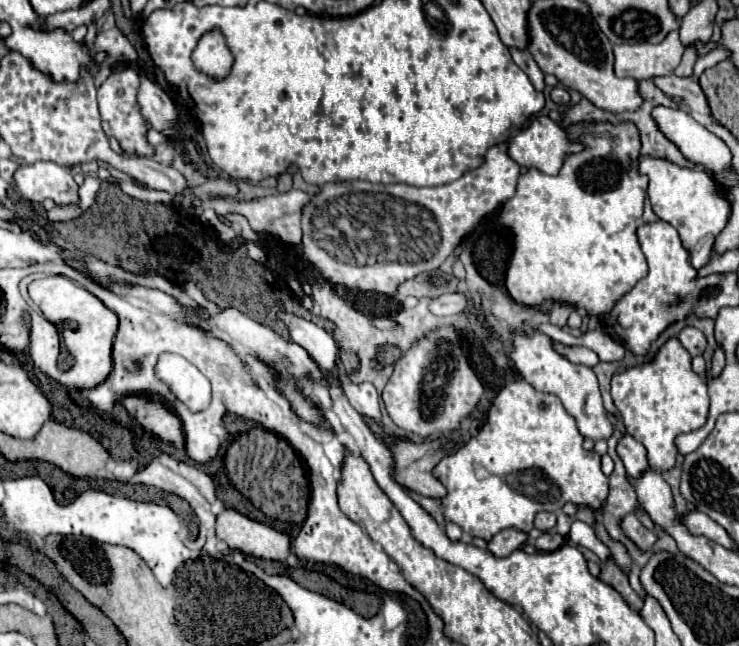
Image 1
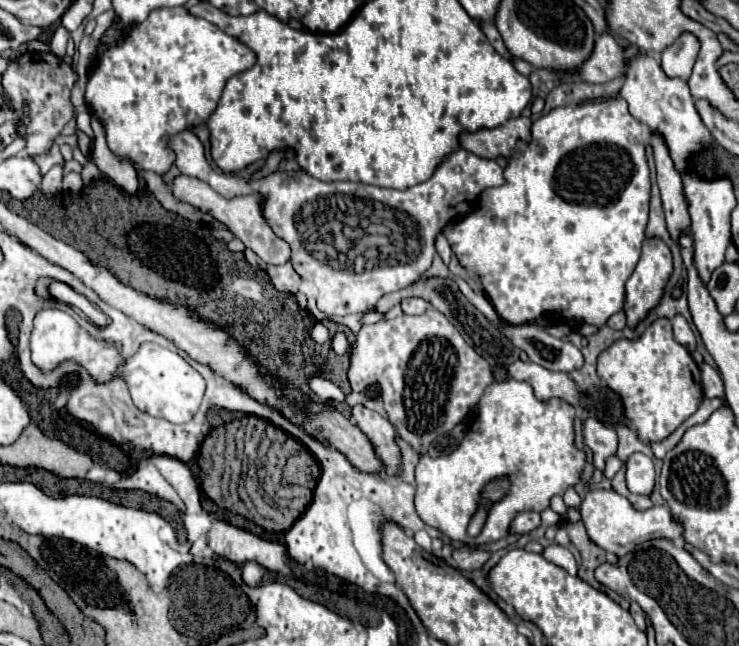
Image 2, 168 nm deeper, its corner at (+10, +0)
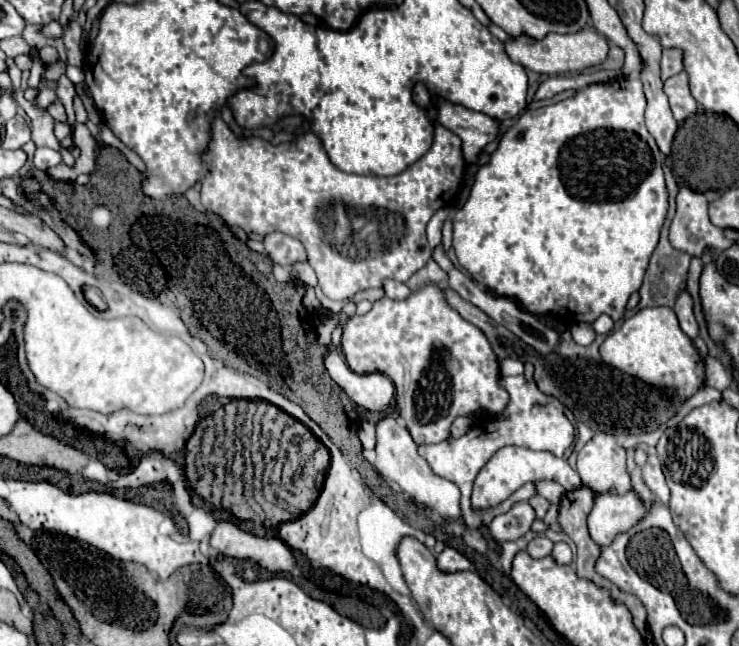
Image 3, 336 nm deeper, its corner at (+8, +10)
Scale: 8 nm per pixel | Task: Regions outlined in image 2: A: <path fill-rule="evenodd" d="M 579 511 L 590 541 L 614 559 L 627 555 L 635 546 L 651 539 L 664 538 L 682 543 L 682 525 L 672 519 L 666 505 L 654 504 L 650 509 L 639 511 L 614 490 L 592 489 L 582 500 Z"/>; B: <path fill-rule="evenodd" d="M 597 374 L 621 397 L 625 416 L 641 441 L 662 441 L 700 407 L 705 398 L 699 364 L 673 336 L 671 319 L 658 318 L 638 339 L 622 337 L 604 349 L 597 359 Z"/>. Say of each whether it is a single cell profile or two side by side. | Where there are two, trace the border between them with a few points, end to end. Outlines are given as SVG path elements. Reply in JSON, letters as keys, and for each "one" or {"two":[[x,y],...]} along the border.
{"A":"one","B":"one"}

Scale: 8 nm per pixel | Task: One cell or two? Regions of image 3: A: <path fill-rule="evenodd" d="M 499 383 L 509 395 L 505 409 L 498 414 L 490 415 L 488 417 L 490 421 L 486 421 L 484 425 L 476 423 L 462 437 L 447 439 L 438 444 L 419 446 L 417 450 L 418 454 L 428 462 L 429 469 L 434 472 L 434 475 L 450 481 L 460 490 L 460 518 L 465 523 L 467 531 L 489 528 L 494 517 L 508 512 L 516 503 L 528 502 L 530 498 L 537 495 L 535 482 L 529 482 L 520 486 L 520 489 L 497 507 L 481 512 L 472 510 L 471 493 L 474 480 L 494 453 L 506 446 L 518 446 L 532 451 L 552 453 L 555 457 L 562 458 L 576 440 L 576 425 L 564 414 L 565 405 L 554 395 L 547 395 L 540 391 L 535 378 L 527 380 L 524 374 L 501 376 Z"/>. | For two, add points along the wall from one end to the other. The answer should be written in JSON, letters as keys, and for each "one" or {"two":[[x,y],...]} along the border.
{"A":"one"}

